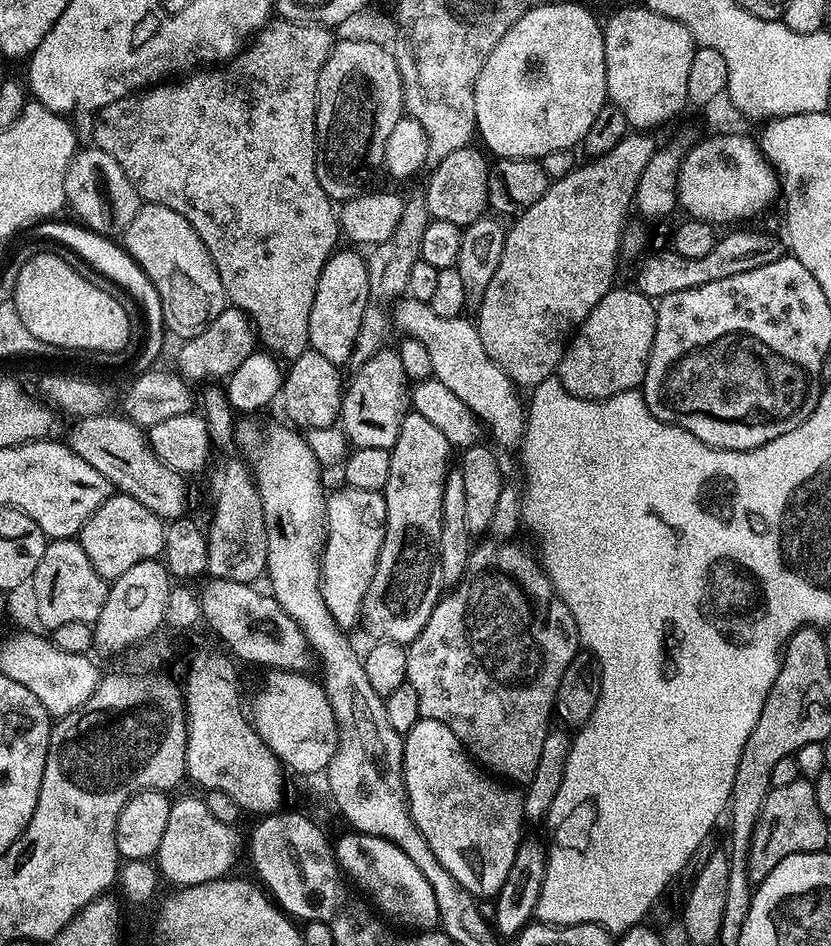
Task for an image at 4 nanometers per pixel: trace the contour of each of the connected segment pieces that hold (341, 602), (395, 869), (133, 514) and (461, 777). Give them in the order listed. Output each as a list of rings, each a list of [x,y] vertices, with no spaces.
[[[340,486],[337,492],[329,491],[326,496],[326,526],[328,535],[324,538],[324,550],[320,557],[320,594],[326,604],[337,628],[349,630],[361,623],[360,611],[366,598],[366,590],[370,590],[370,582],[376,573],[376,559],[382,550],[382,542],[386,534],[386,502],[383,492],[374,490],[358,490]]]
[[[348,830],[335,841],[334,855],[341,871],[373,898],[381,913],[386,912],[414,930],[432,930],[439,925],[438,901],[434,899],[434,890],[430,890],[430,882],[426,882],[422,870],[393,843],[376,835]]]
[[[113,494],[108,497],[94,514],[90,514],[87,522],[80,527],[78,542],[82,550],[86,550],[86,558],[90,558],[90,566],[98,570],[103,580],[113,581],[130,566],[138,566],[138,562],[155,560],[164,551],[164,530],[166,524],[159,516],[155,516],[142,502],[132,496]]]
[[[421,717],[418,723],[404,734],[403,778],[404,790],[408,795],[410,814],[418,826],[418,830],[422,830],[422,838],[426,838],[426,842],[430,842],[430,850],[434,850],[435,856],[438,857],[438,862],[442,862],[442,866],[446,866],[446,870],[450,870],[450,874],[454,874],[454,878],[458,878],[458,882],[462,882],[462,886],[466,886],[466,890],[471,892],[473,896],[477,898],[483,898],[483,896],[488,896],[488,898],[495,897],[497,890],[502,886],[502,882],[506,882],[506,874],[510,874],[510,866],[514,866],[514,854],[522,841],[520,831],[526,827],[523,795],[515,787],[505,786],[499,779],[488,775],[476,764],[448,726],[443,725],[442,722],[435,722],[434,719],[426,719],[424,717]]]

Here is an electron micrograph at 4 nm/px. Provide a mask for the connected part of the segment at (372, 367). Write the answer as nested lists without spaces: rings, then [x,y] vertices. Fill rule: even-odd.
[[[382,350],[370,358],[370,362],[363,364],[361,368],[355,369],[352,385],[344,388],[344,399],[340,402],[339,427],[342,429],[347,443],[357,448],[366,446],[378,446],[391,450],[396,444],[400,433],[400,423],[410,408],[410,381],[404,375],[402,362],[394,350]]]

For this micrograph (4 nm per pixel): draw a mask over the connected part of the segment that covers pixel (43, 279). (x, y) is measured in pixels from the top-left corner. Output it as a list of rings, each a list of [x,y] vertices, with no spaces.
[[[38,253],[30,258],[18,275],[14,299],[22,322],[26,322],[26,330],[30,330],[41,345],[85,348],[94,354],[120,354],[124,347],[129,347],[130,323],[118,302],[105,291],[98,290],[54,253]]]

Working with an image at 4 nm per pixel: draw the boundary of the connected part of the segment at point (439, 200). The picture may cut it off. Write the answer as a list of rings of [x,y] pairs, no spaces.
[[[469,146],[446,154],[446,158],[435,161],[428,185],[422,199],[428,207],[428,215],[433,220],[445,220],[461,226],[475,222],[485,215],[488,208],[488,169],[489,161],[484,161],[485,153],[479,147]]]

